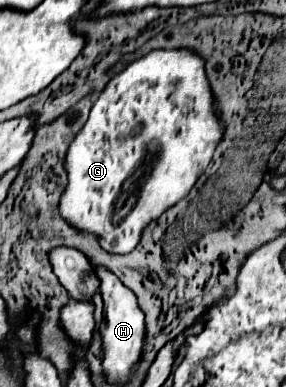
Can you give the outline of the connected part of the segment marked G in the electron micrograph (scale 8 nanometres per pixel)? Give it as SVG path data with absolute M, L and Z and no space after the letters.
M187 47L153 49L129 63L99 93L87 123L69 145L65 155L67 185L59 213L75 231L95 235L109 253L129 253L137 247L141 231L193 189L225 135L225 123L215 111L217 103L205 75L205 59L195 53Z

